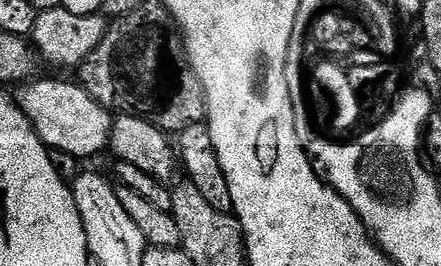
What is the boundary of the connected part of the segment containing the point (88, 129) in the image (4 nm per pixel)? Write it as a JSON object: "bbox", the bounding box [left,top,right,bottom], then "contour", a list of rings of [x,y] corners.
{"bbox":[20,79,111,156],"contour":[[[42,79],[27,83],[21,89],[22,100],[20,96],[22,113],[42,143],[55,153],[67,152],[70,156],[94,156],[102,151],[105,153],[110,143],[111,113],[95,102],[81,83]]]}

